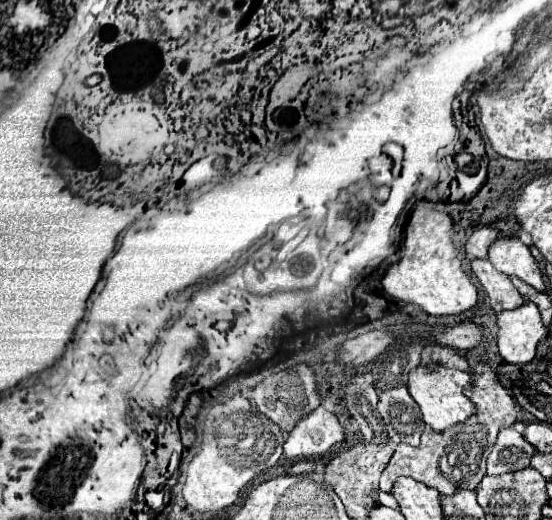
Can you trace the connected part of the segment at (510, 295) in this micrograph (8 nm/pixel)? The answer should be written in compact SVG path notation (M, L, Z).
M473 259L471 271L479 279L495 313L501 313L505 309L515 309L525 301L523 295L513 287L509 277L497 271L487 259Z

